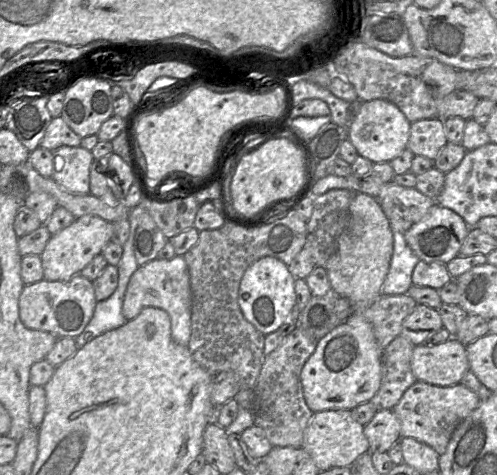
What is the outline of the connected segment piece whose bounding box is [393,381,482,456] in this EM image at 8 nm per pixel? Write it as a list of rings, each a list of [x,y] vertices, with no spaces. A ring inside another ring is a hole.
[[[416,381],[405,391],[393,411],[400,422],[401,438],[414,438],[432,447],[441,456],[446,452],[454,431],[481,402],[475,392],[460,383],[440,387]]]

